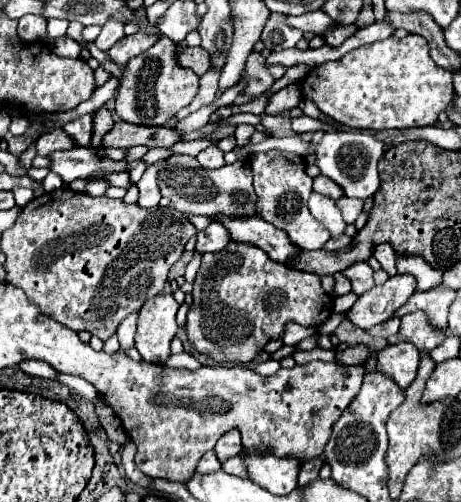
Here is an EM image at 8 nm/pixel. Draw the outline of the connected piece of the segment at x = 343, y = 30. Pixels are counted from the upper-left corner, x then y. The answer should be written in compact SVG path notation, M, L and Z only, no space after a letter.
M338 24L334 30L324 32L322 38L324 38L324 42L326 42L328 46L340 46L340 44L342 44L348 36L352 36L354 32L356 32L356 26L354 26L354 24L350 24L350 26Z

